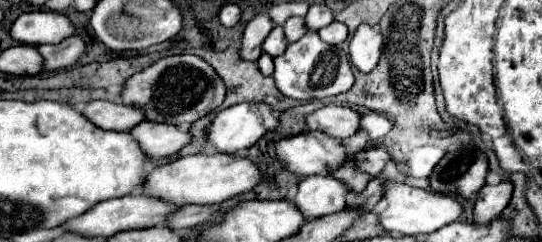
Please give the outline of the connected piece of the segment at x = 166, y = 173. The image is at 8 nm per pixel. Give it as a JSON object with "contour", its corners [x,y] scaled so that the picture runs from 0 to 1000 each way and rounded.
{"contour":[[[399,624],[391,640],[373,632],[373,640],[332,649],[310,682],[299,682],[269,731],[266,764],[277,773],[277,789],[273,789],[277,806],[295,814],[295,822],[314,831],[332,855],[332,847],[347,847],[347,839],[365,839],[365,847],[410,839],[443,798],[465,789],[480,748],[483,748],[483,723],[480,723],[480,698],[472,698],[469,665],[461,665],[458,649]]]}

